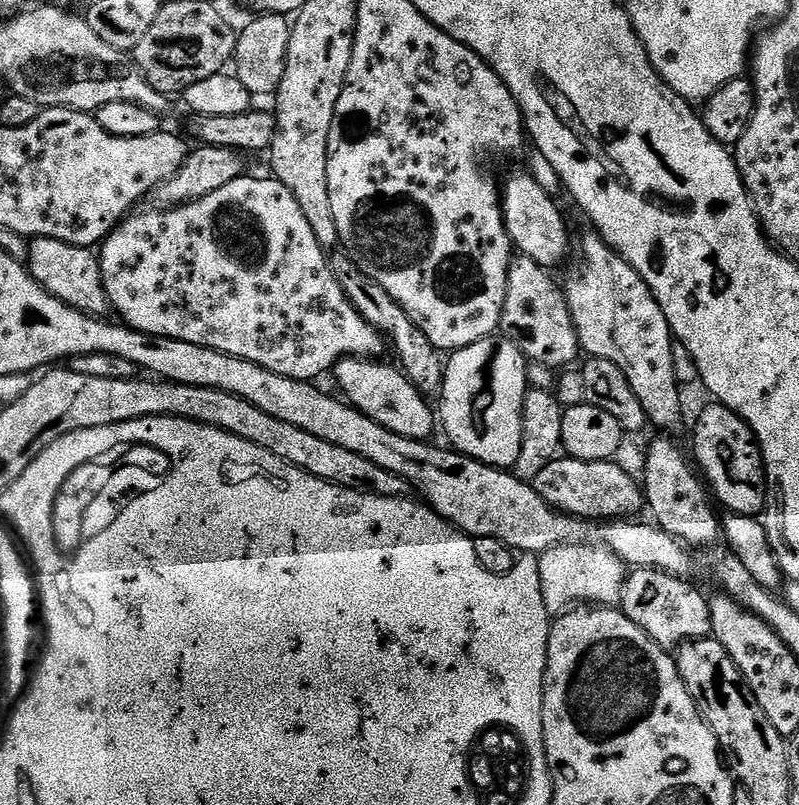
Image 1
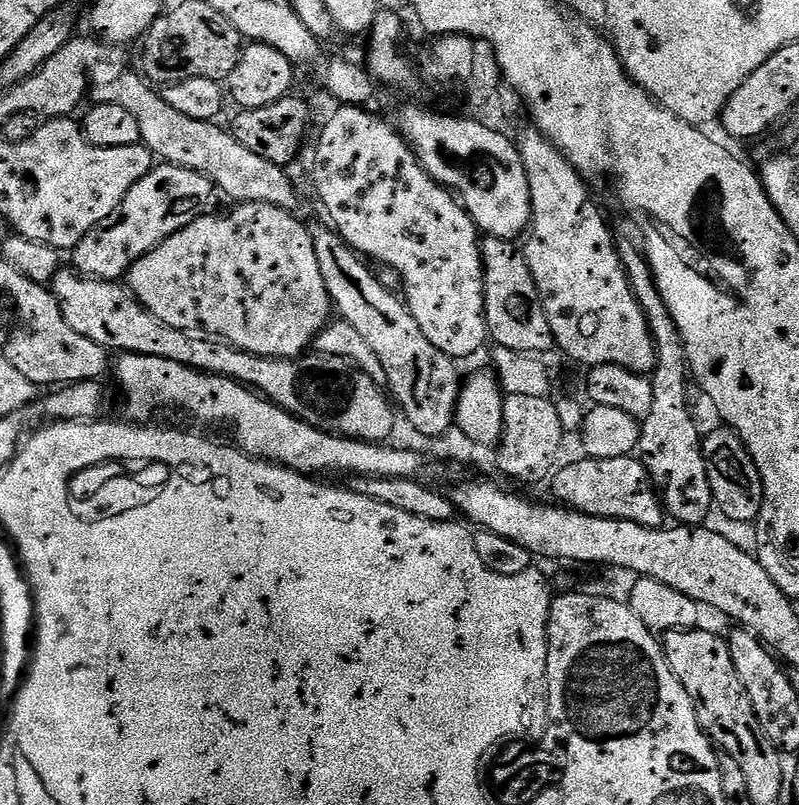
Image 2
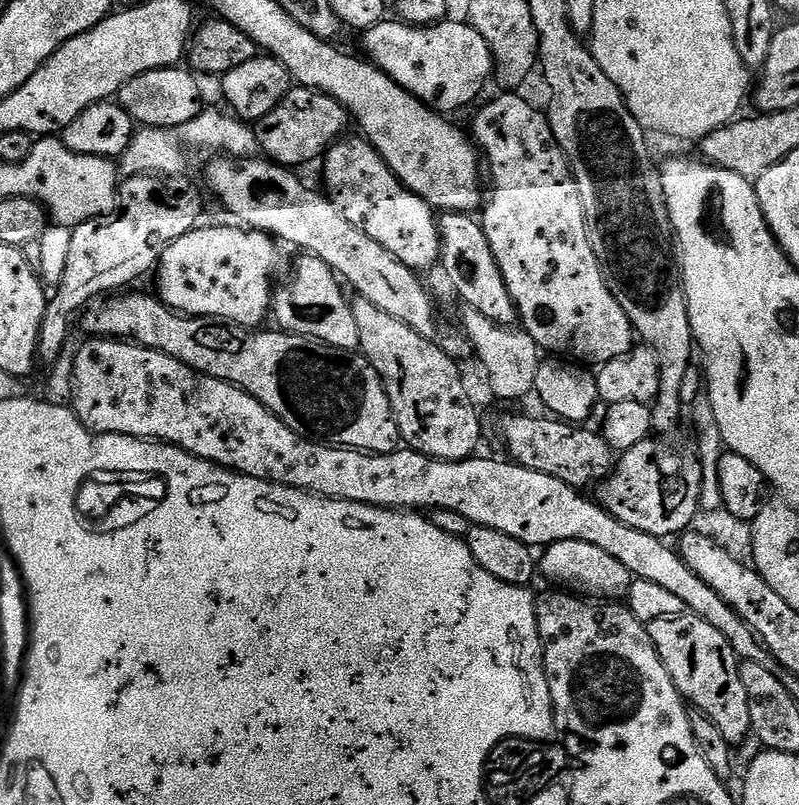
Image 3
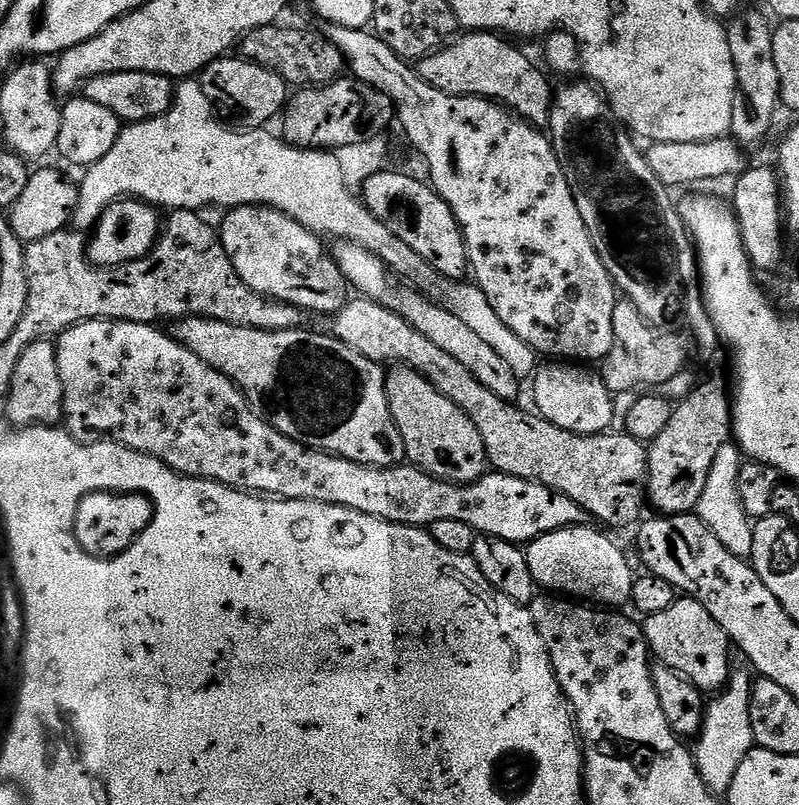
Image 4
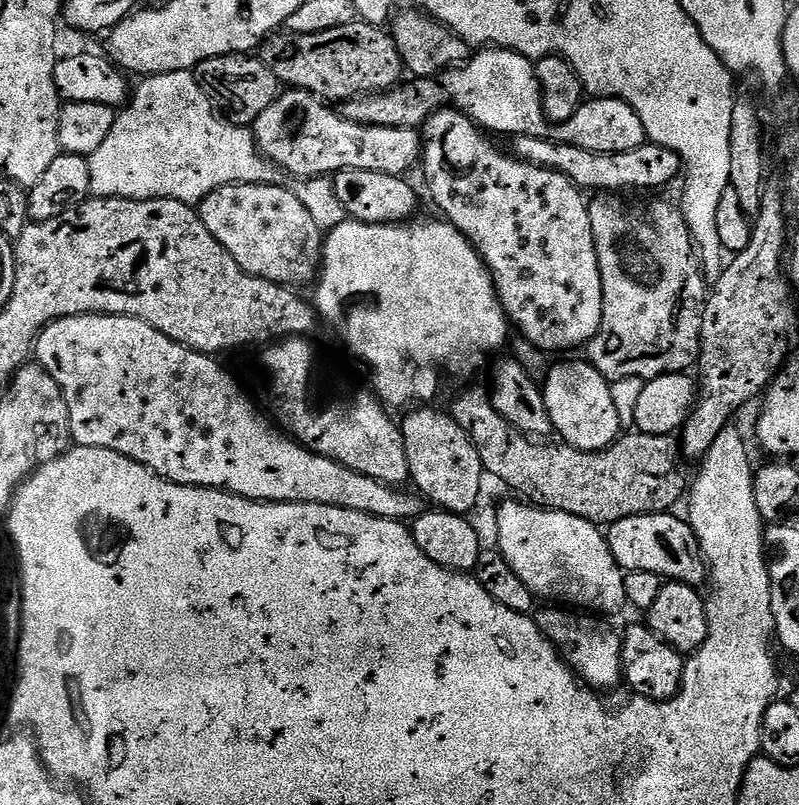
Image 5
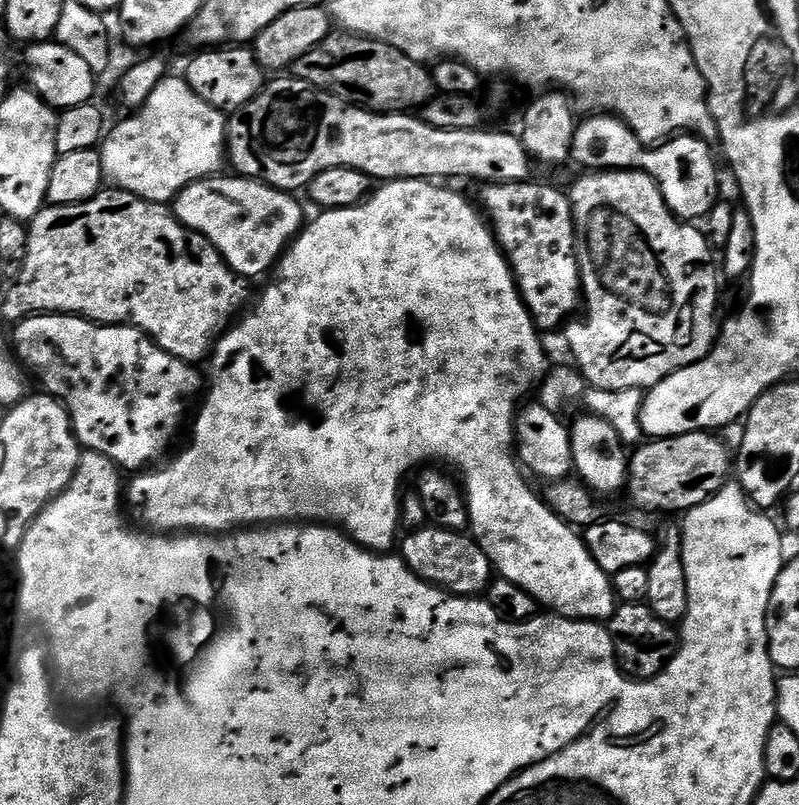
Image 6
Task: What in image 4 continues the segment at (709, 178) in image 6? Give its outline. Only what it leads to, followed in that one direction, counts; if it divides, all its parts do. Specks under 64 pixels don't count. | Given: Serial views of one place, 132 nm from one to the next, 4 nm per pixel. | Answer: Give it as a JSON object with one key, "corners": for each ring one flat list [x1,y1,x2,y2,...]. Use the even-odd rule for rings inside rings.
{"corners":[[472,30,462,36,421,59,418,64,420,77,451,96,483,96,486,100,497,101,519,119,541,130,547,129,554,99,553,85,548,85,549,77,532,65,526,53,507,44,512,42,503,35]]}

